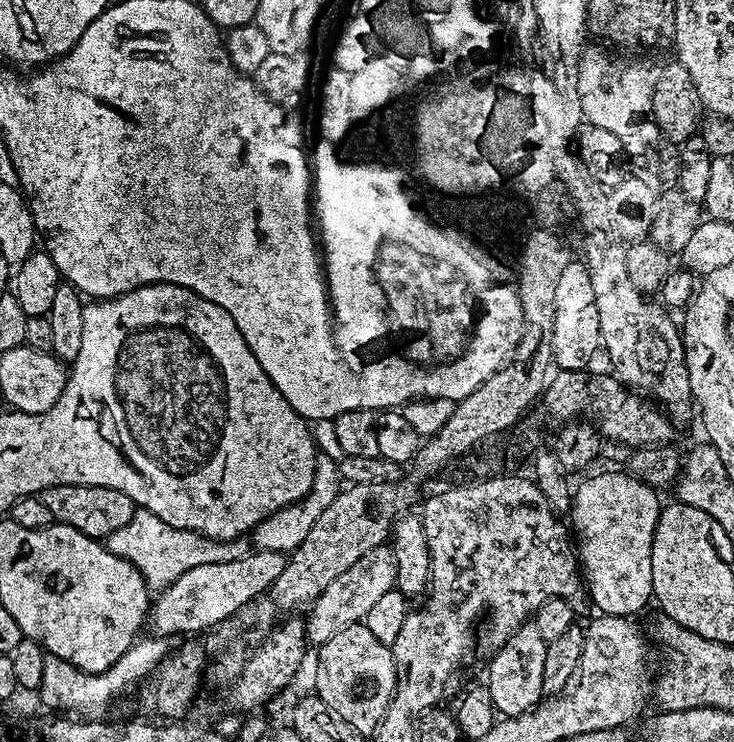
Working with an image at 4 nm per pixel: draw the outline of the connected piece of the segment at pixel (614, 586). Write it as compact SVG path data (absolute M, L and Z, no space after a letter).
M627 471L621 472L604 472L601 476L592 476L580 489L578 487L574 492L574 513L576 512L576 532L580 535L580 544L578 540L578 560L582 565L582 576L586 581L586 592L592 595L594 603L600 607L599 611L606 616L626 616L635 617L635 612L643 606L647 600L653 599L652 595L652 539L656 533L656 523L660 521L660 513L662 511L662 503L655 491L649 488L641 480L629 474Z

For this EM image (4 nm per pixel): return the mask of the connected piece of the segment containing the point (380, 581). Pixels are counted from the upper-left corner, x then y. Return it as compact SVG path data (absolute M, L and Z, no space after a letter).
M387 545L374 547L369 553L358 558L353 566L341 576L334 578L318 599L313 601L310 618L307 617L305 623L307 641L319 646L349 626L367 619L371 607L382 598L382 595L395 589L396 576L395 558Z

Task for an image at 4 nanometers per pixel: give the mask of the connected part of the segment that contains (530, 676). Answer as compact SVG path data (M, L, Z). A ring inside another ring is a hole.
M534 622L523 624L496 652L491 653L486 683L492 706L501 717L522 716L531 712L544 696L542 666L545 665L549 641L538 634Z

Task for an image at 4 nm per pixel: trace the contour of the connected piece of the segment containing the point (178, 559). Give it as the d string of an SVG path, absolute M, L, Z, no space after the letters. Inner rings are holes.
M137 508L136 512L119 530L114 530L106 538L108 547L118 560L130 562L132 568L142 574L142 578L148 583L149 589L163 590L168 588L186 570L194 570L196 566L206 566L207 564L221 564L227 560L236 560L245 555L246 548L240 542L225 542L222 540L210 540L207 536L200 536L197 532L182 530L162 522L150 510Z

